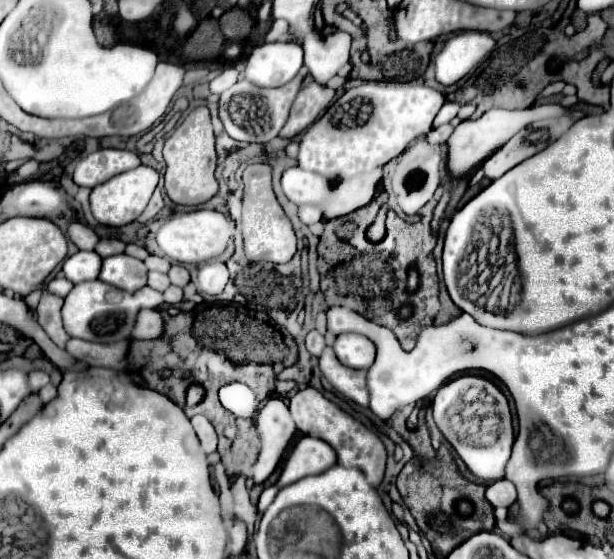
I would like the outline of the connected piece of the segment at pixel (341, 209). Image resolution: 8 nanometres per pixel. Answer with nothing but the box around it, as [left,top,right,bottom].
[281,167,383,219]

